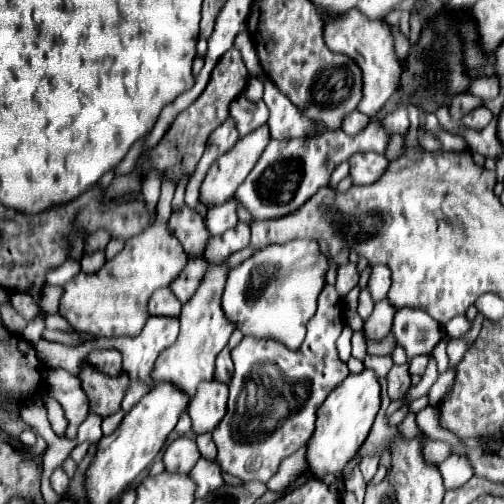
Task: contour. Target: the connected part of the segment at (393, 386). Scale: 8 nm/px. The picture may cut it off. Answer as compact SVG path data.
M409 365L393 367L393 369L387 373L387 393L389 393L389 399L391 399L391 401L403 399L409 387L411 387Z

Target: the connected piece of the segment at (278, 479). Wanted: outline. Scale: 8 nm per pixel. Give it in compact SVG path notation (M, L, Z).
M307 445L301 447L299 451L295 451L289 459L285 459L281 463L281 469L275 473L275 477L267 483L267 487L271 491L281 491L285 489L289 483L293 483L295 479L299 479L301 475L305 475L309 469L307 465Z

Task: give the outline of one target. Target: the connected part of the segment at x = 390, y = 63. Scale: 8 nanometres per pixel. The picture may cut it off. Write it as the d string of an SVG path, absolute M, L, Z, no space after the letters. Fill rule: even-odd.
M351 9L345 13L345 21L329 21L325 17L325 43L333 53L347 55L357 63L357 67L363 73L363 97L357 105L357 111L365 113L367 117L375 117L385 103L391 99L391 95L399 89L399 77L401 77L401 63L395 55L393 47L393 35L389 27L381 19L369 19L357 9Z

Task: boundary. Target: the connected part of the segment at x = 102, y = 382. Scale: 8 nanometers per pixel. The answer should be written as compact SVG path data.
M83 363L79 379L83 381L81 387L89 397L91 413L109 417L121 409L121 399L125 395L127 381L129 381L125 373L121 373L119 377L107 377Z

